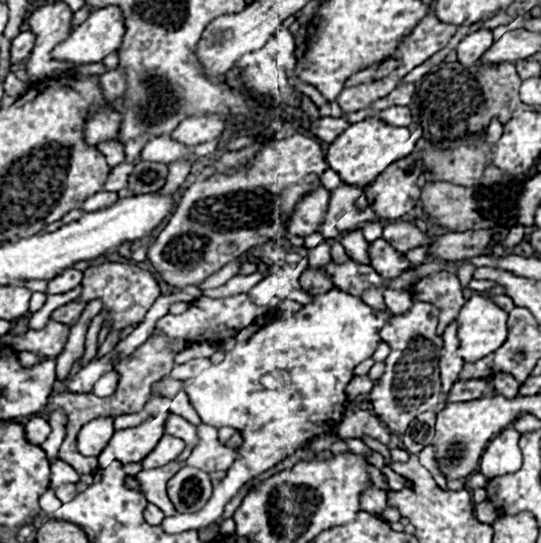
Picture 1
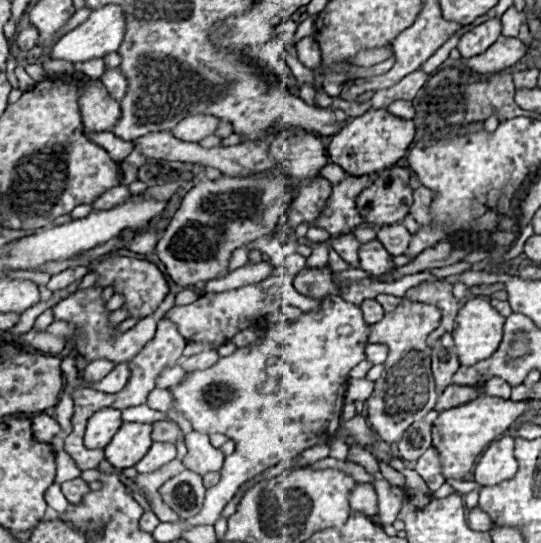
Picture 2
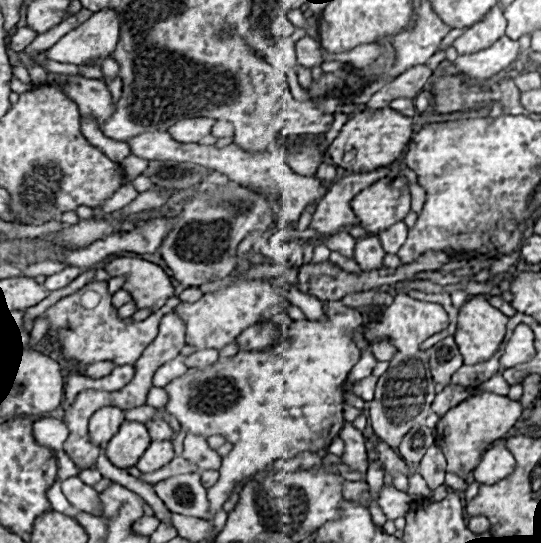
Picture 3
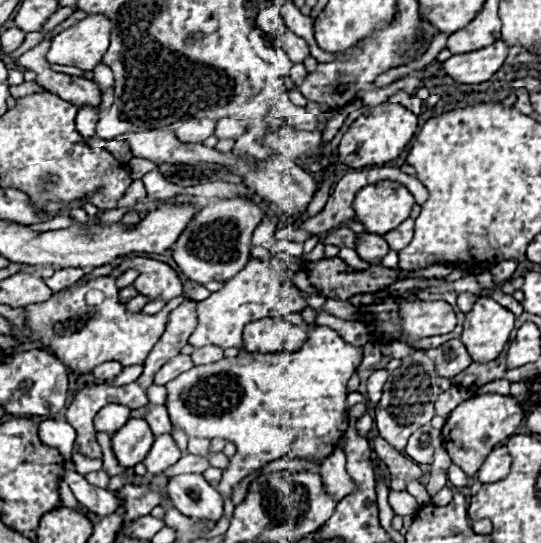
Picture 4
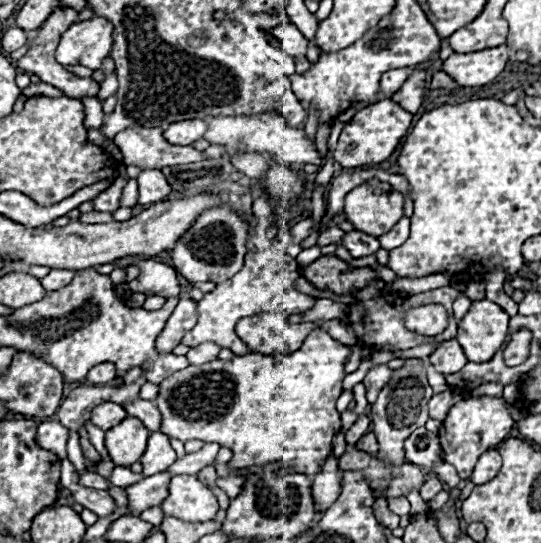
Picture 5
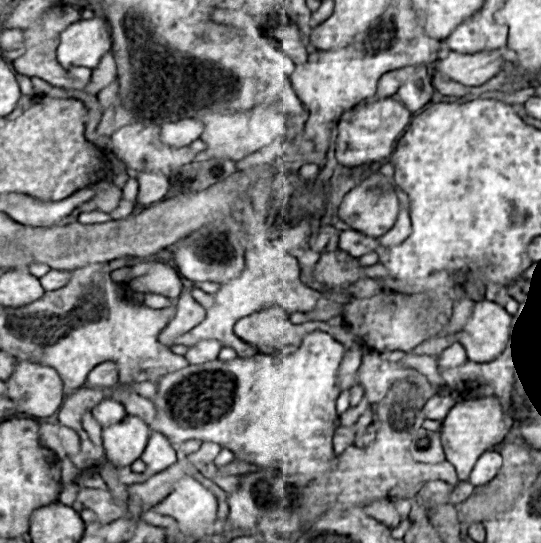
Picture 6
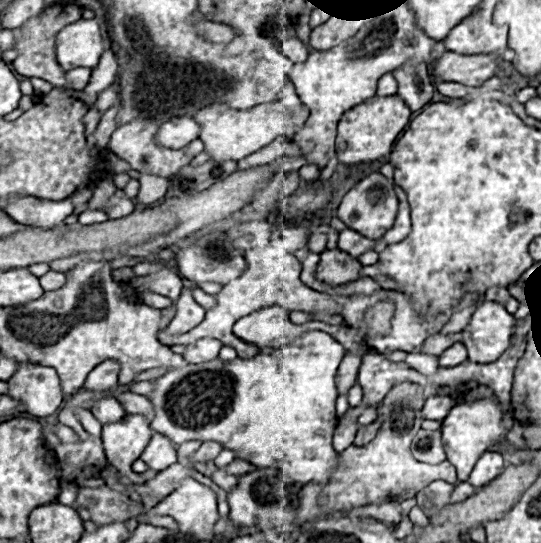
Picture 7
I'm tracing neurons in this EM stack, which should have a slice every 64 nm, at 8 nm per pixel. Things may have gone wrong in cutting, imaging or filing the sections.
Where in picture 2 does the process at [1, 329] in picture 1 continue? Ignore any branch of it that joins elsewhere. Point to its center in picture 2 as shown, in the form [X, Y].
[5, 322]

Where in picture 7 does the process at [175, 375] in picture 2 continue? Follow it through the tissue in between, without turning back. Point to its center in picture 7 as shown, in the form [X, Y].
[94, 318]

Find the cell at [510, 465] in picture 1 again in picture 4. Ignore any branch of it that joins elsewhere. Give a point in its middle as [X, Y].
[496, 468]

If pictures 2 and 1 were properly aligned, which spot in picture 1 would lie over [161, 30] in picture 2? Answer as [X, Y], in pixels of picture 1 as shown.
[155, 35]

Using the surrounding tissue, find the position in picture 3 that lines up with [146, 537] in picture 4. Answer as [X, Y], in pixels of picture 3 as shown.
[140, 538]

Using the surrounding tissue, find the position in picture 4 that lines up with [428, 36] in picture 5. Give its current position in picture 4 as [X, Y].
[422, 37]

